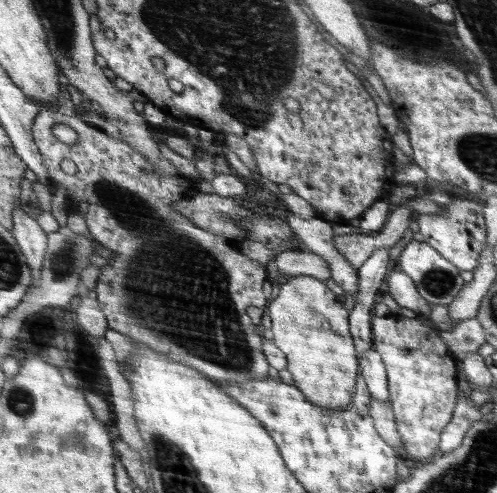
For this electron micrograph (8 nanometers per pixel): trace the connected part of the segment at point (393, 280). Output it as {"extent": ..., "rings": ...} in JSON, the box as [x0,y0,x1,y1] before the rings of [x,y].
{"extent":[386,268,431,318],"rings":[[[395,268],[386,276],[388,294],[401,306],[403,310],[409,309],[424,318],[429,318],[431,308],[429,303],[417,292],[413,281],[403,273],[403,270]]]}

